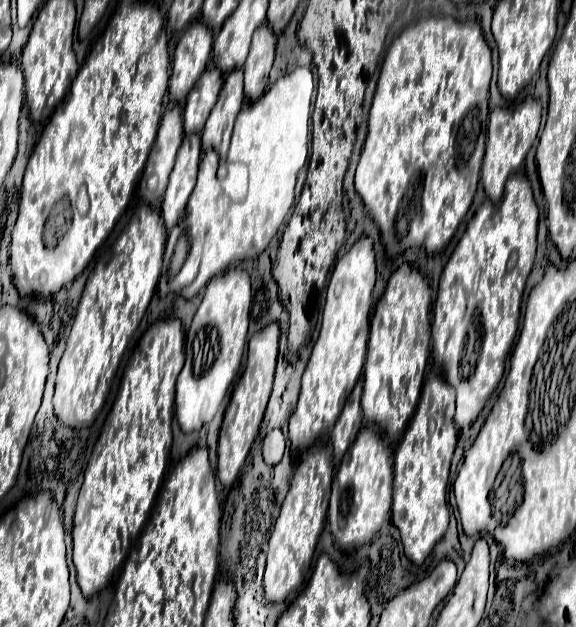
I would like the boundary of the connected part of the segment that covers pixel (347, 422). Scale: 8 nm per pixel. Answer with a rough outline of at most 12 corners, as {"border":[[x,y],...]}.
{"border":[[362,382],[346,400],[332,428],[330,442],[334,462],[356,440],[362,428]]}

